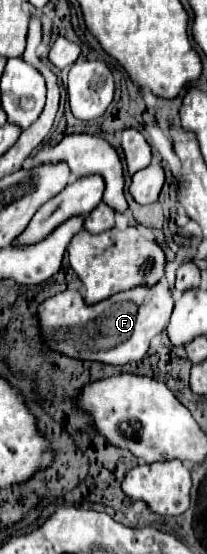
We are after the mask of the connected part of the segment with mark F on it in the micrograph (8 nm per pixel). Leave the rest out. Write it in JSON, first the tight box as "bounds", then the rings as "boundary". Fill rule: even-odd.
{"bounds":[39,282,173,364],"boundary":[[[157,282],[155,286],[137,286],[135,290],[113,294],[97,304],[85,304],[77,290],[65,290],[39,306],[39,320],[43,338],[51,350],[81,360],[129,364],[147,354],[151,338],[167,328],[171,310],[173,292],[163,282]]]}

